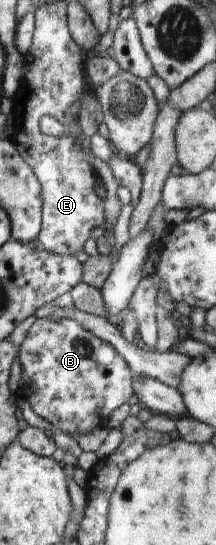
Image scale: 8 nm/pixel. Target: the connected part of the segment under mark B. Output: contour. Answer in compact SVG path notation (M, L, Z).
M36 319L18 352L33 412L73 437L90 432L101 422L99 410L103 406L115 410L134 396L132 374L116 347L85 330L76 320Z

